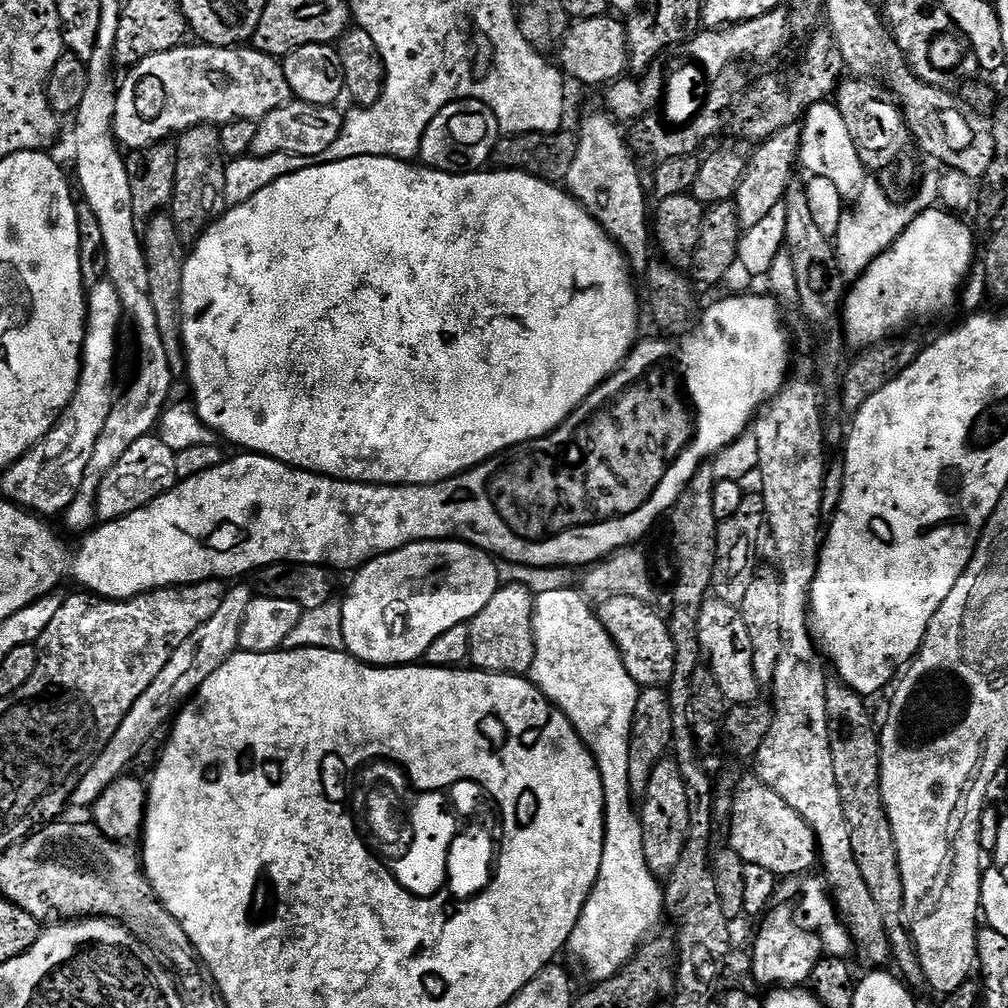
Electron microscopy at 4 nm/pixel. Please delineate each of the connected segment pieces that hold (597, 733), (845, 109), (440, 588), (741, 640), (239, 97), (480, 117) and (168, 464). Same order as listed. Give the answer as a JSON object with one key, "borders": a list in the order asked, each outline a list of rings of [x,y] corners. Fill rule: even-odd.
{"borders":[[[[571,586],[534,596],[534,662],[530,679],[574,726],[596,759],[602,778],[604,849],[601,866],[567,947],[592,982],[599,982],[617,976],[636,949],[649,939],[651,928],[665,915],[664,890],[646,864],[640,817],[630,790],[629,734],[638,685],[626,674],[620,652],[602,626],[599,615],[575,590]]],[[[848,78],[836,89],[834,103],[846,122],[846,130],[850,130],[850,138],[865,169],[889,196],[907,197],[917,187],[921,175],[921,157],[918,155],[916,139],[906,126],[902,110],[888,89],[867,78]]],[[[422,540],[414,544],[408,544],[405,548],[396,548],[384,556],[375,556],[374,559],[369,560],[353,575],[357,576],[353,578],[352,585],[348,588],[348,597],[342,600],[340,604],[344,648],[349,656],[355,656],[363,664],[375,664],[377,668],[394,668],[423,661],[426,650],[430,650],[430,642],[434,642],[434,638],[446,634],[446,630],[450,630],[453,626],[468,624],[475,616],[482,614],[486,602],[490,602],[490,598],[494,598],[496,589],[501,587],[496,567],[497,565],[489,553],[481,552],[479,548],[473,548],[472,545],[466,544],[462,540]]],[[[715,598],[705,600],[696,617],[696,637],[700,640],[700,651],[706,657],[706,664],[712,667],[710,676],[717,680],[725,700],[736,706],[751,705],[755,701],[752,699],[762,691],[762,685],[755,678],[749,631],[739,607]]],[[[181,46],[162,54],[150,54],[150,58],[142,58],[142,62],[127,69],[125,76],[128,77],[119,81],[114,102],[112,135],[121,149],[139,150],[152,144],[162,144],[171,141],[179,133],[201,126],[223,126],[236,121],[259,122],[266,114],[292,103],[294,97],[290,82],[286,82],[284,65],[277,57],[262,54],[251,46],[188,47]]],[[[455,100],[433,118],[430,126],[426,126],[419,159],[437,172],[474,172],[483,169],[491,161],[492,151],[501,135],[500,121],[494,118],[485,104],[477,100]]],[[[149,434],[138,438],[122,458],[102,478],[102,486],[96,495],[96,515],[101,521],[117,520],[158,498],[163,492],[169,492],[176,487],[176,471],[174,458],[176,453],[162,442],[156,434]]]]}

